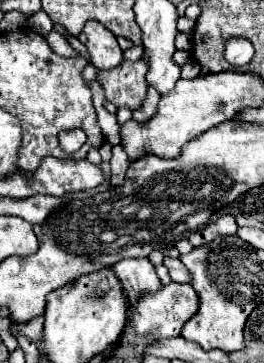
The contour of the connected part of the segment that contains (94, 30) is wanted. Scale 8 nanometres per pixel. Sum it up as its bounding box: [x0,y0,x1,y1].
[79,22,123,68]

